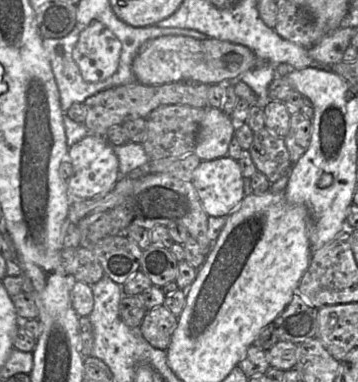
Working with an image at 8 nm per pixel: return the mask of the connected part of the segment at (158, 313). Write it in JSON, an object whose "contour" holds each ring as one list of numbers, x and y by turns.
{"contour":[[161,305,147,312,139,330,152,347,167,350,177,325,178,318,165,305]]}

